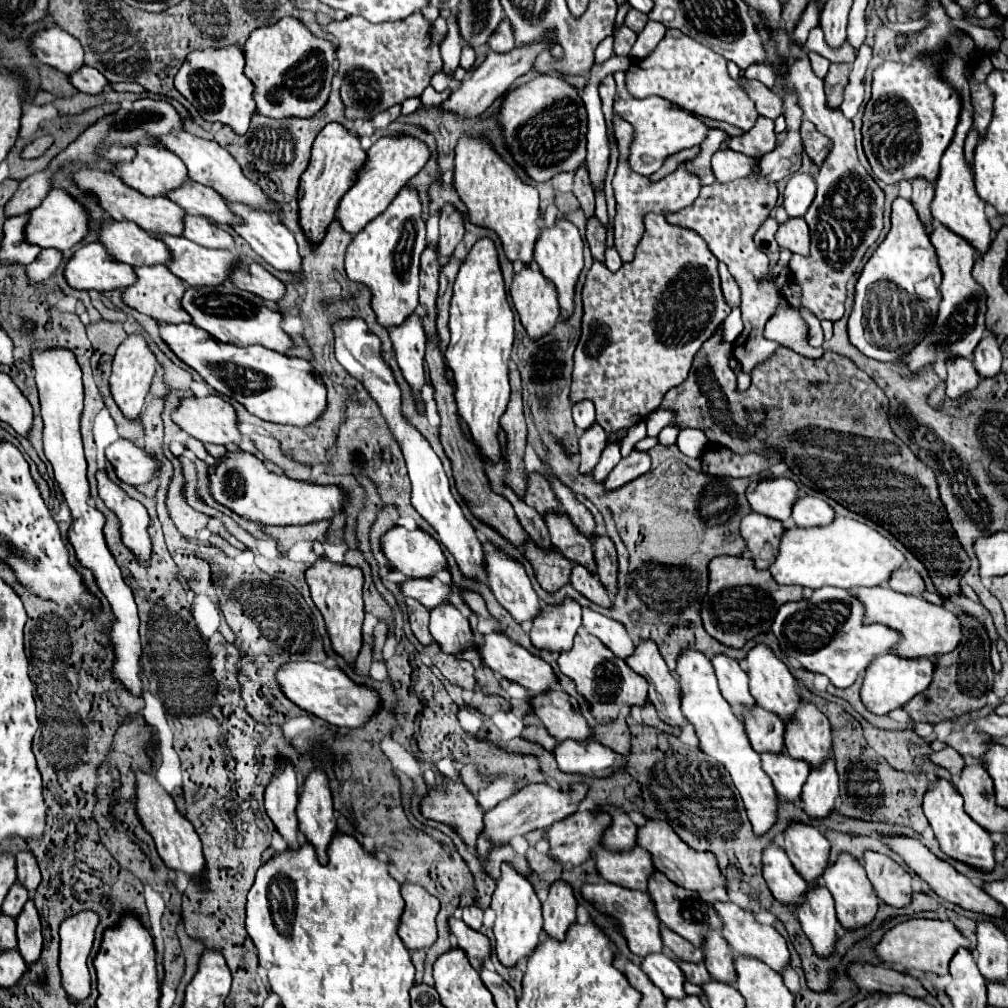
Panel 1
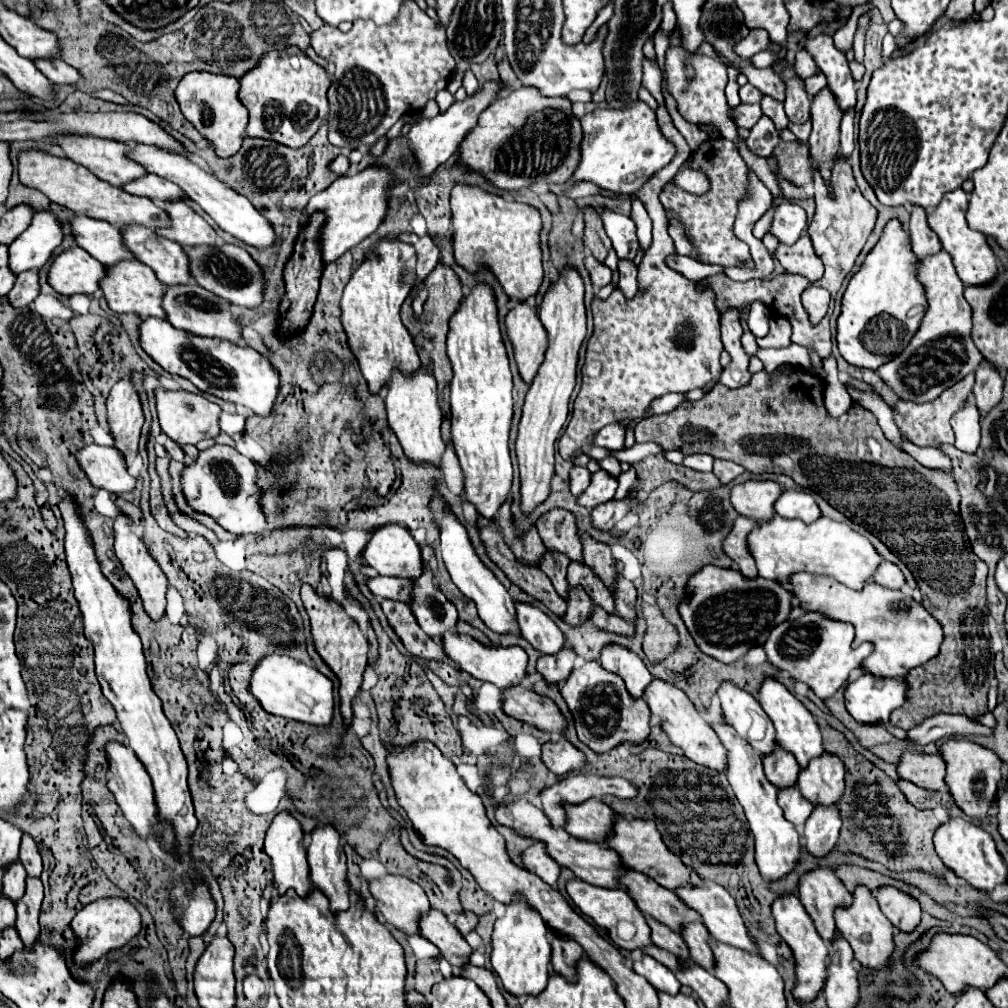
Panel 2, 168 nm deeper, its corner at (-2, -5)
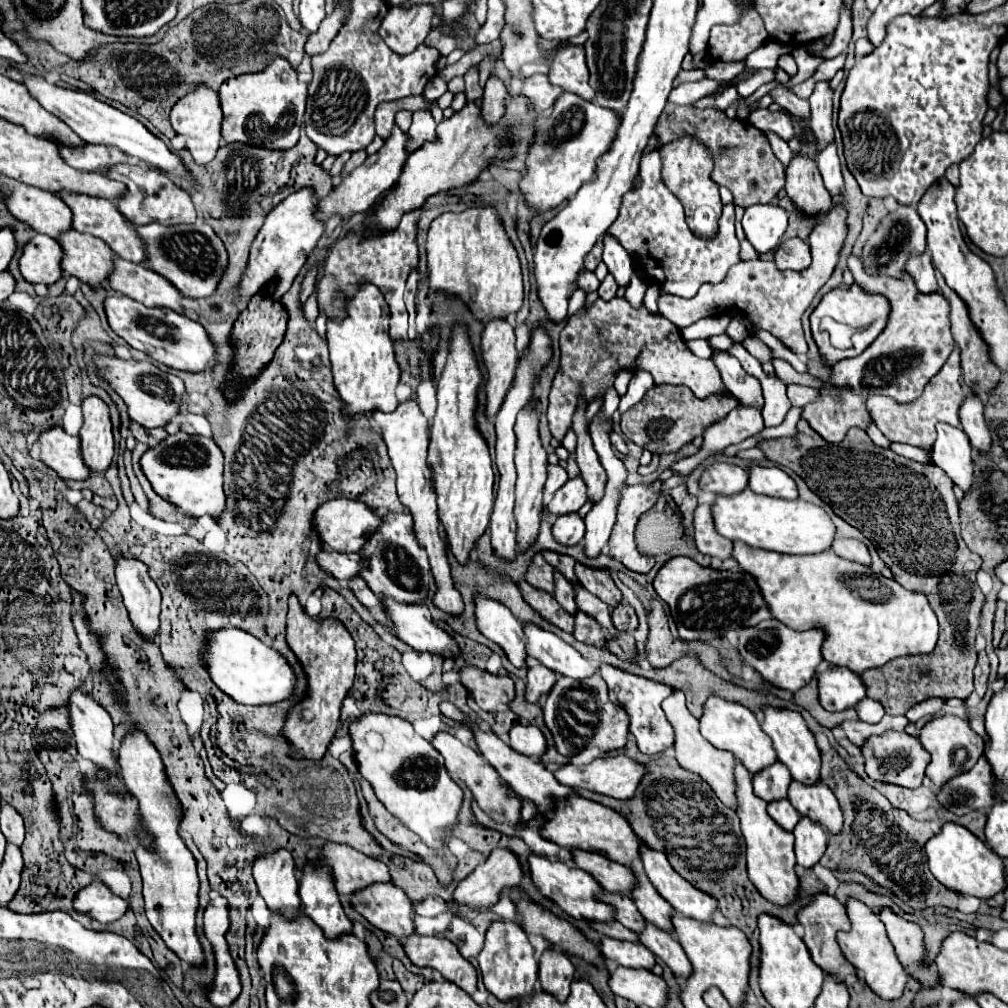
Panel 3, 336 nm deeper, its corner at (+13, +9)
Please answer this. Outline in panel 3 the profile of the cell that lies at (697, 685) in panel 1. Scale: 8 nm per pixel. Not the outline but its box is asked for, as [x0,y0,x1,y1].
[735,762,799,906]

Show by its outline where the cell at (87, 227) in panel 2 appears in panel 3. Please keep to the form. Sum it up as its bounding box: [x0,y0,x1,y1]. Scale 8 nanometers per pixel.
[1,182,71,238]

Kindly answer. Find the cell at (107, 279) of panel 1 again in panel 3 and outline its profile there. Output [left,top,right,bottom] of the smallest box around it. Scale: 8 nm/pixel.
[19,234,61,284]

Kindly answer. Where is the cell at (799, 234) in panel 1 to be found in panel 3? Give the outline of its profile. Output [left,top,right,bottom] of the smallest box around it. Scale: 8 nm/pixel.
[775,238,811,270]

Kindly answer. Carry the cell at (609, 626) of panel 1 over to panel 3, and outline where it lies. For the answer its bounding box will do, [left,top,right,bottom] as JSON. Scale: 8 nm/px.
[599,664,673,754]

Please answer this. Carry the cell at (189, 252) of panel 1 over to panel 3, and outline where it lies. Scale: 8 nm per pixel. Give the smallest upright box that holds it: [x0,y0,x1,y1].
[57,190,145,262]

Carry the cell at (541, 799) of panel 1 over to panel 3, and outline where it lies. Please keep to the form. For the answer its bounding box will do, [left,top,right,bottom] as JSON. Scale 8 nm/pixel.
[555,756,647,800]

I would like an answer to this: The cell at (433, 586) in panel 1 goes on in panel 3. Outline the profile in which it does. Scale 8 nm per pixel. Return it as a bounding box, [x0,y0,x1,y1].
[317,550,363,580]

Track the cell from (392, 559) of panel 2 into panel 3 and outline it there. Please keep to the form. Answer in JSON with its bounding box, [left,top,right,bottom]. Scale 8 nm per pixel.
[313,498,381,552]

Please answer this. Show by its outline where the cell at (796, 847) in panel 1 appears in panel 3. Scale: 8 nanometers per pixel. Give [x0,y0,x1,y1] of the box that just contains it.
[799,894,855,982]

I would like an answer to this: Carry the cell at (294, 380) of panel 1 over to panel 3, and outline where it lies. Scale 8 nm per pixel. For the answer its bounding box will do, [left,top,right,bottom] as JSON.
[103,296,215,372]

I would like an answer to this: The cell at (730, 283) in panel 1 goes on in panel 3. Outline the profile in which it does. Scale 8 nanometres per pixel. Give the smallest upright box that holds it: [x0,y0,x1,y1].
[711,352,763,408]

